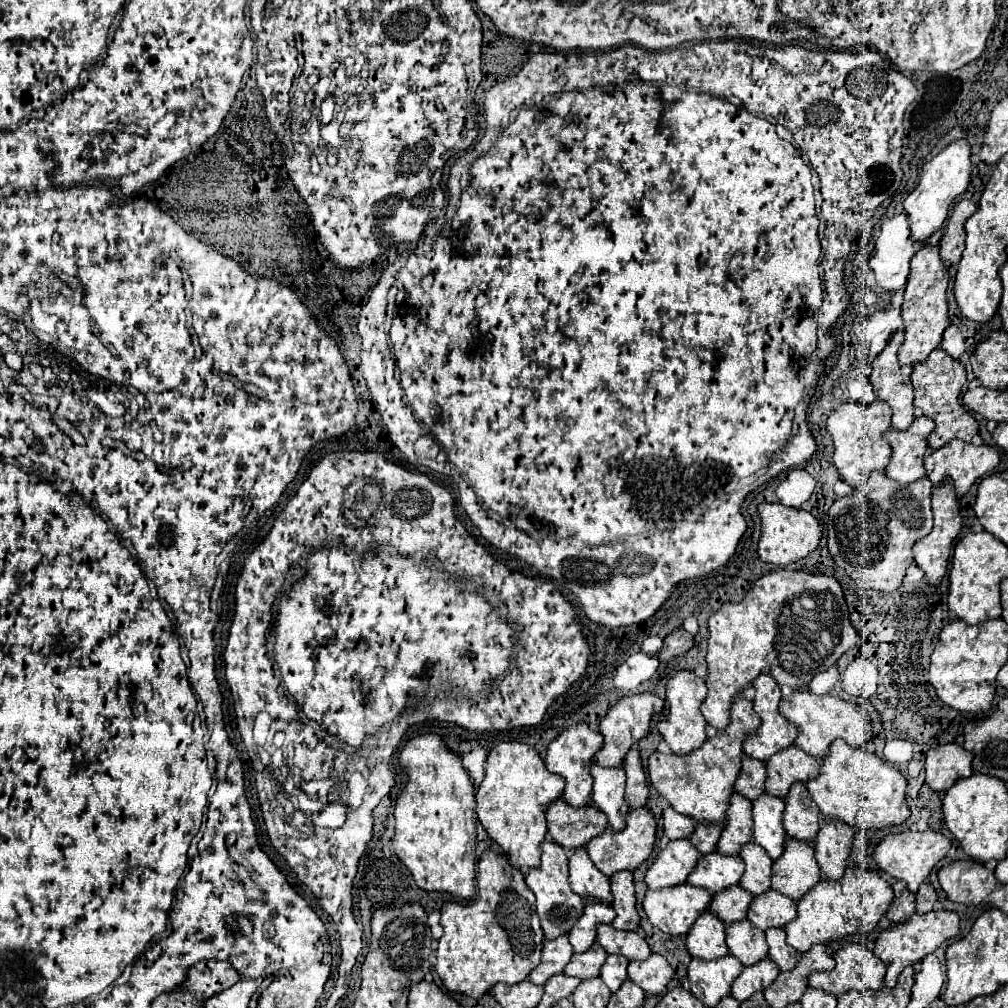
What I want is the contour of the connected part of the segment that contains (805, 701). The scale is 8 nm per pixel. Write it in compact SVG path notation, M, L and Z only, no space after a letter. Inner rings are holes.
M795 689L787 699L781 699L779 711L789 723L797 727L797 739L795 745L803 751L811 753L817 759L823 759L829 751L829 745L833 739L841 737L853 747L865 747L871 739L871 721L869 717L851 701L831 697L831 695L815 695L809 689Z

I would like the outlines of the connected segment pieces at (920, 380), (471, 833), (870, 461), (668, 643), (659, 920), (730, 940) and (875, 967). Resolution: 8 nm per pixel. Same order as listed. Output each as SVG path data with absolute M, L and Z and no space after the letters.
M941 347L931 351L931 355L925 361L913 365L911 383L915 389L915 407L921 409L923 415L927 415L935 421L935 429L929 433L929 445L935 449L949 443L951 439L971 441L971 437L977 435L977 431L979 431L979 423L959 401L965 381L967 381L967 373L965 373L965 367L961 365L961 361L953 359Z
M423 733L403 747L399 765L407 773L405 789L395 803L395 837L393 849L397 857L407 865L415 883L425 891L447 891L463 899L475 897L475 849L477 849L477 787L473 785L459 753L447 747L447 741L439 733Z
M877 399L869 405L861 403L841 403L837 409L831 411L827 417L827 431L833 439L833 463L839 471L839 477L847 481L851 487L861 487L871 471L879 469L889 463L891 447L887 441L883 441L883 433L891 427L891 407Z
M677 627L663 639L663 649L659 651L659 659L671 661L673 657L683 655L691 647L693 647L693 635L687 633L683 627Z
M681 883L661 891L647 891L643 909L649 921L669 935L685 935L697 915L701 915L711 901L711 893L703 887Z
M747 919L727 925L727 947L743 965L753 965L767 955L765 933L759 927L753 927Z
M847 941L833 953L835 967L831 971L815 971L809 975L809 985L843 995L849 989L869 991L879 989L885 977L885 963L873 955L863 943Z

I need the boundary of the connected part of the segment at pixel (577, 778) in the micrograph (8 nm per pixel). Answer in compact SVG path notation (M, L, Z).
M579 721L579 723L573 723L569 725L567 729L563 729L559 733L559 737L555 737L549 747L547 747L547 757L545 757L545 765L549 771L553 773L559 773L565 777L565 793L563 793L563 799L573 805L573 807L583 807L591 801L591 785L593 785L593 779L589 775L589 763L593 759L593 755L599 751L603 743L603 735L589 729L587 723Z

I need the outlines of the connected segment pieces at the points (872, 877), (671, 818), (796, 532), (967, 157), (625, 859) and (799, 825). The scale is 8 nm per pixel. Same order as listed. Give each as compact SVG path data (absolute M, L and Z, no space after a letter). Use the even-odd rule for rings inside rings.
M849 865L841 879L821 879L797 901L797 917L783 927L787 933L787 943L803 953L815 943L829 943L839 937L849 937L857 931L873 931L891 901L891 885L883 881L877 871Z
M667 805L663 809L663 833L669 839L681 839L681 837L689 837L695 829L695 821L689 819L687 815L677 813L671 805Z
M763 503L757 507L761 519L761 539L759 539L759 559L775 565L789 565L807 557L821 539L821 527L817 519L803 509L785 507L781 503Z
M957 139L949 143L939 155L935 155L929 163L923 165L923 173L915 191L903 201L905 213L911 219L911 237L915 241L925 241L949 215L949 207L971 183L971 145L967 139Z
M649 807L629 809L627 827L621 829L621 831L615 831L615 829L607 827L601 835L593 837L587 843L587 853L589 853L591 861L595 863L595 867L607 877L611 877L613 873L623 871L623 869L635 871L651 855L653 845L655 845L655 833L657 833L657 823L655 823L655 817L653 817Z
M793 783L785 797L783 825L789 837L803 841L813 841L819 831L819 809L811 801L807 787L801 783Z

